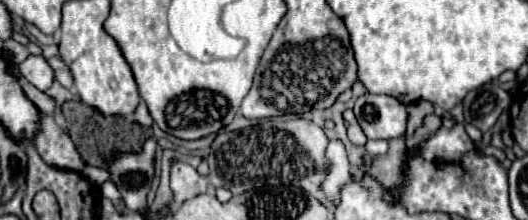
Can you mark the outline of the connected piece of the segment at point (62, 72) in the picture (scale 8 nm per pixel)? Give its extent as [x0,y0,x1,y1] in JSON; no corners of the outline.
[47,56,73,88]

